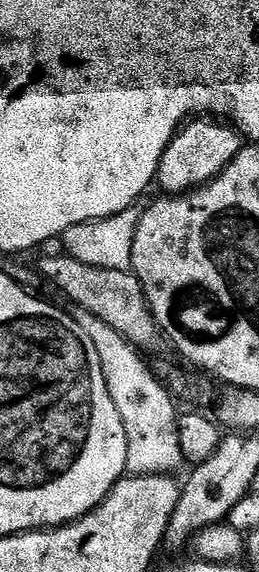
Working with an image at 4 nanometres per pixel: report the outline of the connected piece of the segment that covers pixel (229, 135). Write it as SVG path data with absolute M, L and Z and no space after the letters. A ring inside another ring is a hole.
M210 117L190 119L180 126L159 160L155 175L157 186L160 185L160 191L169 196L194 191L220 174L243 147L243 138L233 126Z

